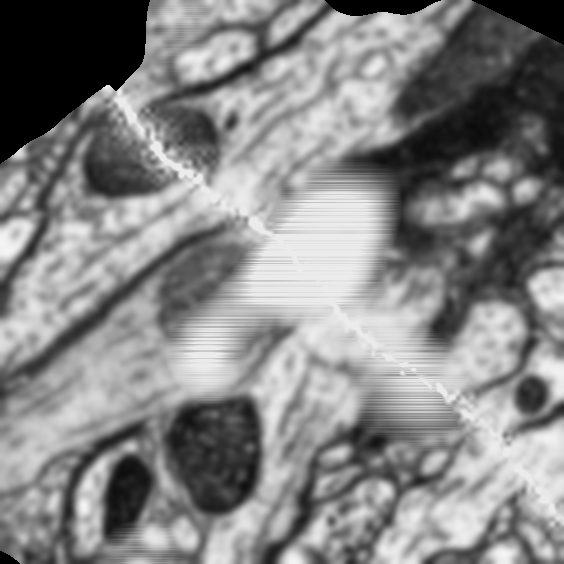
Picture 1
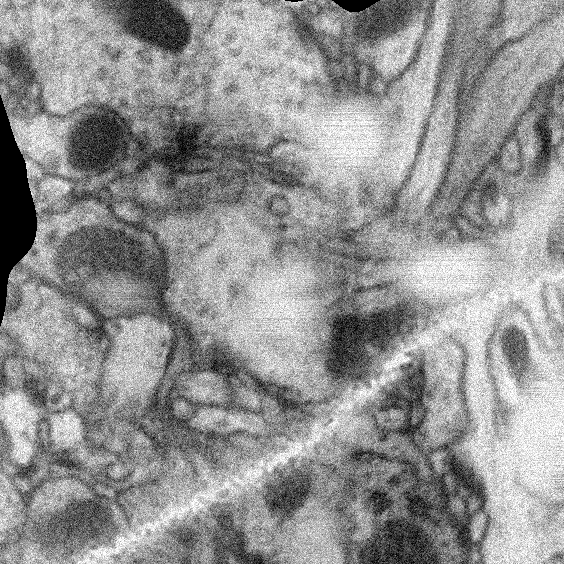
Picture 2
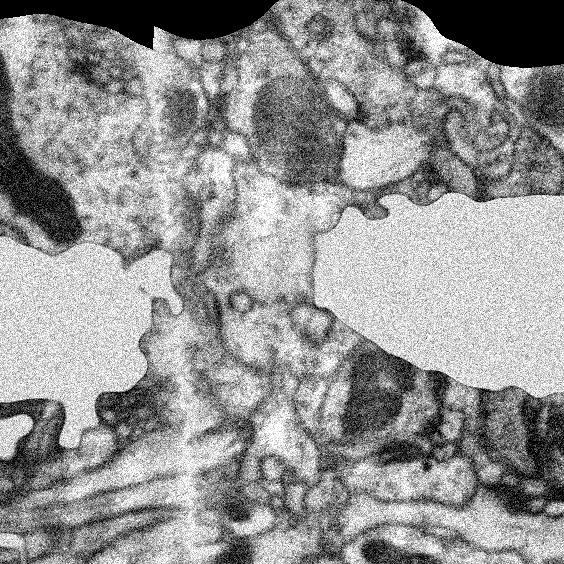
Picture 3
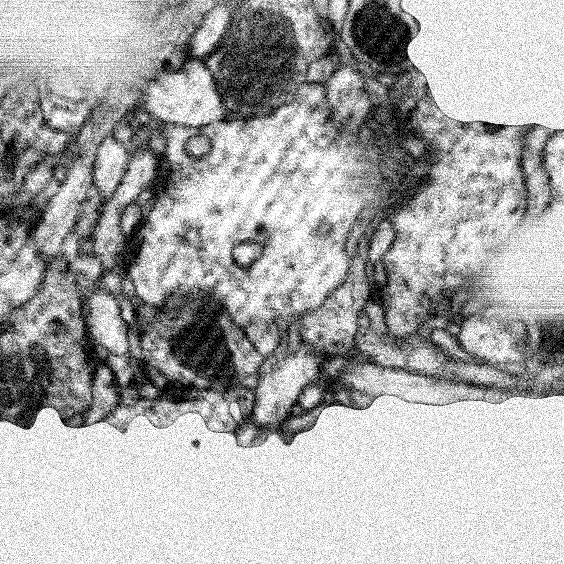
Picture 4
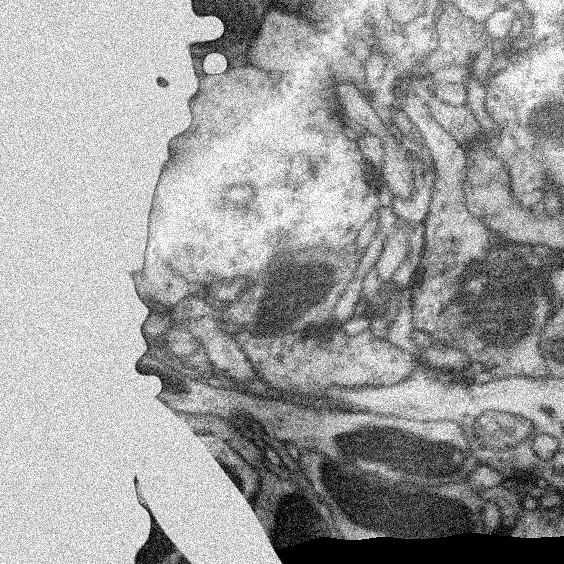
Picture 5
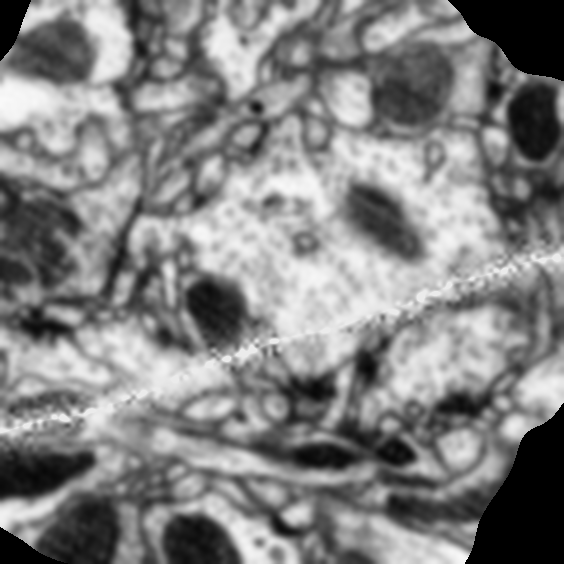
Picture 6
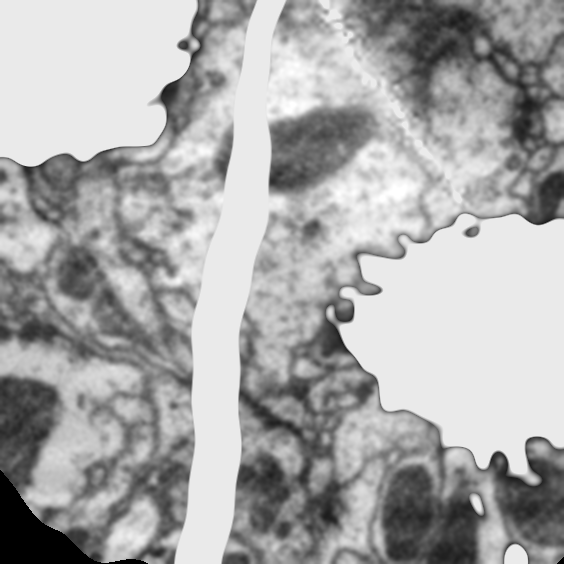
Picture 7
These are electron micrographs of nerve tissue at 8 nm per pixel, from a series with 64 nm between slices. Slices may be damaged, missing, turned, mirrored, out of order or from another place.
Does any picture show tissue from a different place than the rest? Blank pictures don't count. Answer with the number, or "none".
1

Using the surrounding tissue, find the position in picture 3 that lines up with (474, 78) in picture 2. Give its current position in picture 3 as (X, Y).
(122, 526)

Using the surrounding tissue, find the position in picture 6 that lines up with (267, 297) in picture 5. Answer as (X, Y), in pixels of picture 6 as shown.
(236, 324)

